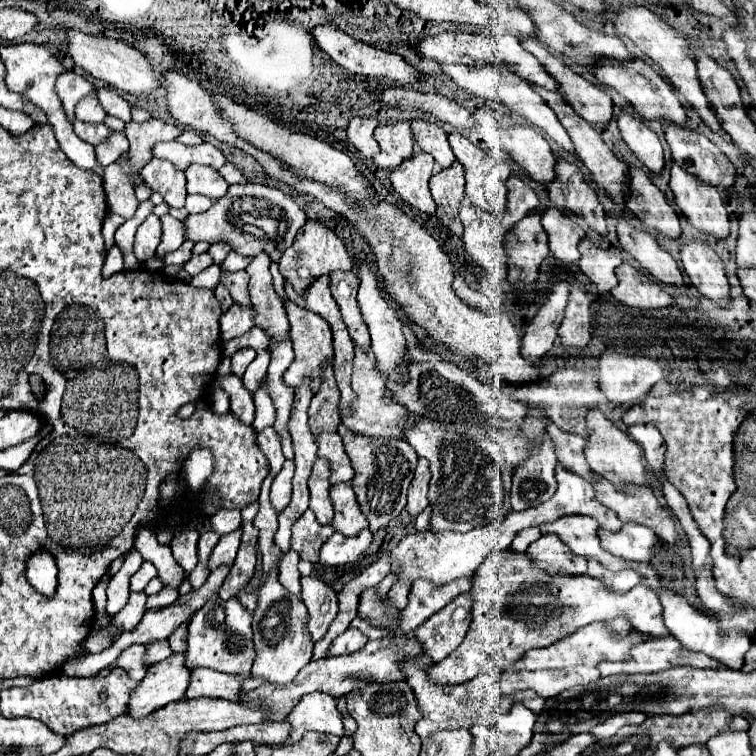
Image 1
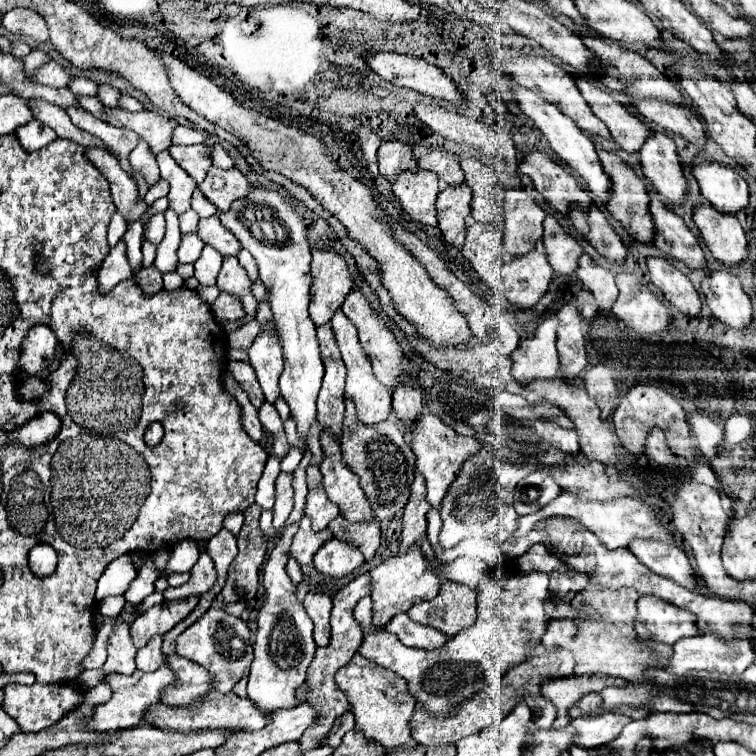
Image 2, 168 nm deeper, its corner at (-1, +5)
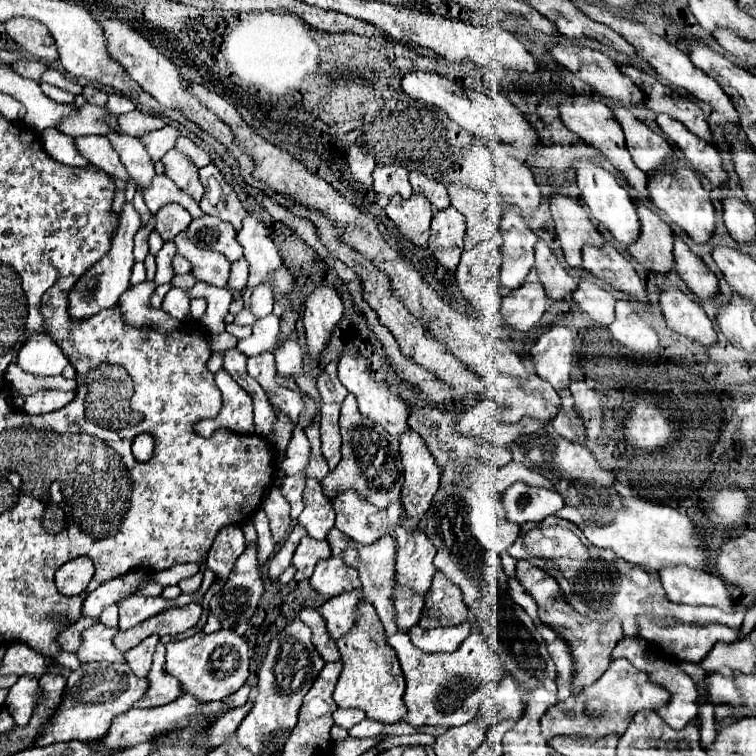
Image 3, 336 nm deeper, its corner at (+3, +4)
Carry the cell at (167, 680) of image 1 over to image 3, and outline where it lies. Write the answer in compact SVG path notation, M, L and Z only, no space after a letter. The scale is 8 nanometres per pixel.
M86 663L82 669L72 671L64 689L64 699L58 713L46 723L38 745L50 745L58 741L94 741L106 737L114 717L132 709L136 701L146 693L148 679L138 679L126 663Z

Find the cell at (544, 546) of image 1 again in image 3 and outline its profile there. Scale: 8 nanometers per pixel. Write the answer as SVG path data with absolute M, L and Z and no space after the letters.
M520 559L516 563L516 579L526 589L526 593L532 595L532 599L536 601L540 621L544 625L556 629L570 643L572 655L578 661L578 665L576 665L576 681L574 681L574 693L578 693L582 687L594 683L608 669L610 653L612 653L616 641L622 637L620 619L612 617L606 623L600 623L600 621L594 621L594 619L590 619L586 615L580 615L580 613L572 611L572 607L568 605L568 601L564 601L564 595L562 595L562 589L558 585L558 581L550 573L546 573L544 569L532 565L526 559Z

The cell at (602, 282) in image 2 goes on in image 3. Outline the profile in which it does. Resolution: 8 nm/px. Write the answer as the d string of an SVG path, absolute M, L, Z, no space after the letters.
M582 277L578 289L572 293L578 307L588 313L598 325L608 327L614 321L614 295L600 285L596 285L590 277Z

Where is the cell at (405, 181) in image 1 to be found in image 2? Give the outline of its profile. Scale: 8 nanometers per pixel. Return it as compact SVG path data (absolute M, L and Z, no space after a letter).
M402 172L392 184L392 194L412 220L424 226L438 226L434 206L438 196L438 180L432 172Z

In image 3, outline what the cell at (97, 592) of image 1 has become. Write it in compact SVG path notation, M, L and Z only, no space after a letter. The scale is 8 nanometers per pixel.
M110 605L110 607L106 607L106 609L102 611L102 615L100 615L100 621L102 621L104 625L118 627L118 607L116 607L116 605Z

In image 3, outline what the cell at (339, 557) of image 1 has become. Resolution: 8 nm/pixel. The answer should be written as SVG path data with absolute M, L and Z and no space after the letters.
M328 557L316 563L314 575L310 577L310 585L326 597L336 597L340 593L360 589L360 579L356 569L352 569L338 557Z

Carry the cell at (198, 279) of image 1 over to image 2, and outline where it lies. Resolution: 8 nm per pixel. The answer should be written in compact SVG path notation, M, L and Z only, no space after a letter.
M198 286L198 290L196 290L196 294L200 296L200 300L206 302L206 304L212 304L212 302L216 300L218 292L220 292L220 290L218 290L216 286Z

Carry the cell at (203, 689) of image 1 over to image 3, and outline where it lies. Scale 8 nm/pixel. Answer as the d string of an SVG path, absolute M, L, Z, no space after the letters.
M162 643L156 645L154 663L152 663L148 681L150 681L150 687L148 687L146 695L136 703L136 707L166 705L184 693L184 691L180 691L180 683L176 681L176 677L168 675L168 671L164 669L164 645Z

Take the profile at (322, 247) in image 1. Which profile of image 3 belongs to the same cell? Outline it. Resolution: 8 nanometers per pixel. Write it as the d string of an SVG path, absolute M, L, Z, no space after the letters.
M318 285L306 299L304 309L304 329L308 351L314 359L318 359L320 351L330 339L332 329L342 319L342 299L332 285Z

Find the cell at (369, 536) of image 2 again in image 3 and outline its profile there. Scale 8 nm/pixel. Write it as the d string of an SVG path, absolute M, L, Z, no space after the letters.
M332 529L328 533L328 543L330 543L330 549L332 549L332 555L334 557L340 557L344 563L356 567L360 571L360 581L362 581L362 591L364 591L364 597L368 601L372 601L372 607L376 609L384 629L386 629L386 635L394 635L396 633L396 625L394 625L394 615L392 615L392 581L394 581L394 551L396 551L396 545L394 545L394 539L390 535L384 535L380 537L380 541L372 543L372 545L360 545L356 541L352 541L350 537L346 537L344 533L340 533L338 529Z

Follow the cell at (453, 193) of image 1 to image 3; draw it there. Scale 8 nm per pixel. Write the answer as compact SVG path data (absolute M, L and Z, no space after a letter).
M452 205L448 209L440 209L432 217L430 227L430 249L434 257L450 271L458 267L462 255L462 239L466 235L464 215L458 213Z

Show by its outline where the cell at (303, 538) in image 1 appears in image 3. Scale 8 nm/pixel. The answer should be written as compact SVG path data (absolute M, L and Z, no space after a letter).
M302 537L298 543L298 549L292 557L292 565L310 579L316 561L322 557L330 557L328 541L316 541L312 537Z

